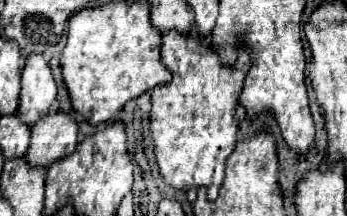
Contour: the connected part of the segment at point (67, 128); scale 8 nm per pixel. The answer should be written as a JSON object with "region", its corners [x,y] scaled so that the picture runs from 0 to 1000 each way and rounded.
{"region":[[[182,509],[118,537],[89,602],[89,676],[78,694],[84,759],[124,759],[135,778],[159,741],[205,713],[222,676],[222,602],[216,546]]]}

